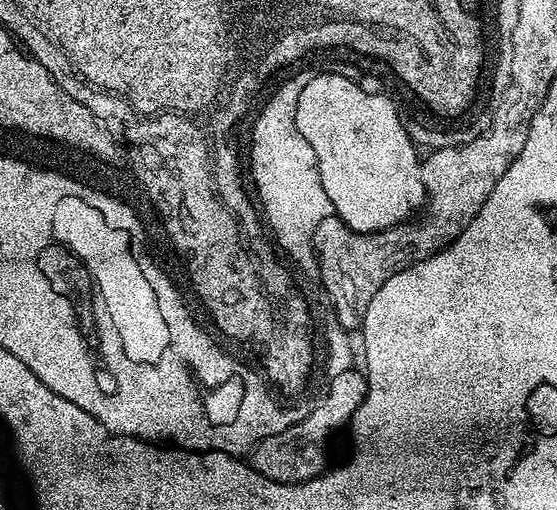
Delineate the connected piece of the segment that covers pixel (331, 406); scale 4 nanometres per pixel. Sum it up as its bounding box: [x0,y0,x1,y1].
[249,367,367,485]

